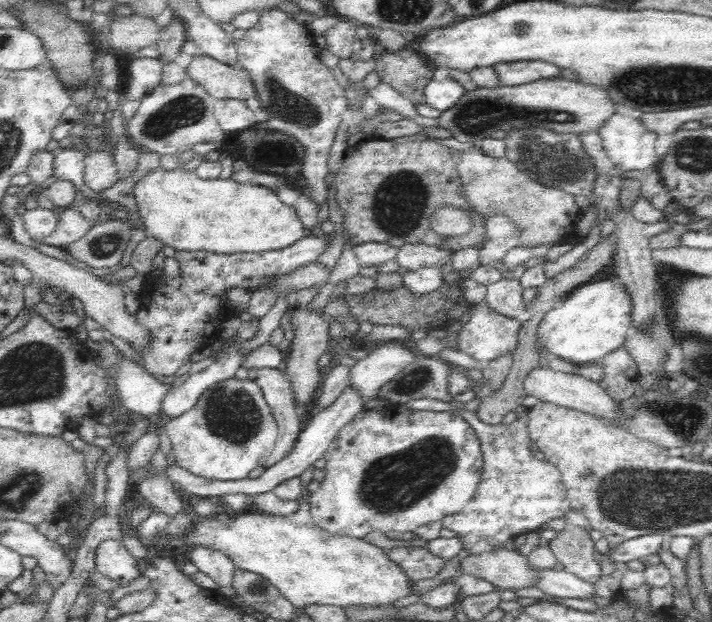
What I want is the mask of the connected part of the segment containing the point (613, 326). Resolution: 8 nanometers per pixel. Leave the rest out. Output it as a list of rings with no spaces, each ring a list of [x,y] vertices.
[[[616,276],[593,284],[587,282],[546,313],[537,330],[537,344],[539,349],[547,348],[552,357],[578,366],[601,362],[610,352],[624,344],[626,331],[632,326],[632,311],[630,289]]]

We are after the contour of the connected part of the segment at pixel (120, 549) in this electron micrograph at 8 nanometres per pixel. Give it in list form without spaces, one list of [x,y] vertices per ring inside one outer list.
[[[108,539],[97,546],[95,570],[117,584],[118,588],[128,586],[141,576],[137,560],[128,549],[114,539]]]

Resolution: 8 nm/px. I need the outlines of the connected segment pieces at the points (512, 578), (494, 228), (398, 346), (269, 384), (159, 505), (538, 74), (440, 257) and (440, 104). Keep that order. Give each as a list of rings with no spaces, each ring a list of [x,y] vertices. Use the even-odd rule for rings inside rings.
[[[498,548],[490,552],[480,552],[480,554],[468,554],[458,562],[458,570],[461,574],[474,576],[476,579],[482,578],[486,582],[491,582],[499,589],[514,590],[514,588],[526,588],[536,584],[537,570],[530,569],[528,559],[518,554],[516,550]]]
[[[494,216],[485,220],[485,236],[477,247],[480,266],[492,266],[504,255],[521,244],[518,228],[507,216]]]
[[[402,341],[378,344],[369,353],[351,367],[346,382],[346,387],[352,387],[360,395],[362,404],[378,398],[381,388],[416,359]]]
[[[276,368],[248,369],[247,378],[262,389],[276,423],[277,439],[274,448],[262,462],[267,469],[278,464],[295,447],[302,428],[296,414],[292,383],[286,379],[284,373]]]
[[[158,449],[149,462],[153,473],[139,484],[139,493],[150,502],[150,509],[168,515],[170,522],[177,514],[184,512],[187,502],[176,495],[174,483],[162,473],[166,468],[167,455]]]
[[[516,60],[494,64],[492,69],[498,75],[502,86],[517,87],[537,80],[558,77],[560,69],[554,64],[540,60]]]
[[[404,244],[399,248],[395,260],[400,267],[414,271],[428,266],[441,268],[453,258],[453,254],[426,244]]]
[[[449,77],[439,81],[432,79],[424,91],[425,103],[444,112],[457,105],[465,92],[466,89],[455,79]]]

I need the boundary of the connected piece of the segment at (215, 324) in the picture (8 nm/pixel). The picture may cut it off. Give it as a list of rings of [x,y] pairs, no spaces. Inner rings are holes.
[[[310,236],[298,240],[296,244],[282,250],[260,252],[260,253],[237,253],[232,255],[220,255],[214,252],[198,251],[197,253],[186,253],[177,251],[175,259],[180,263],[180,280],[170,280],[166,286],[160,286],[147,277],[144,287],[140,292],[141,307],[135,314],[136,320],[145,326],[151,334],[151,345],[148,352],[144,354],[144,365],[148,373],[172,376],[178,372],[181,366],[190,363],[190,356],[195,352],[210,347],[220,338],[222,322],[233,315],[233,308],[223,309],[218,305],[217,297],[226,297],[229,288],[244,288],[252,290],[261,283],[266,283],[275,277],[282,277],[286,272],[292,272],[303,265],[315,262],[322,256],[330,246],[334,244],[334,238],[324,236]]]

